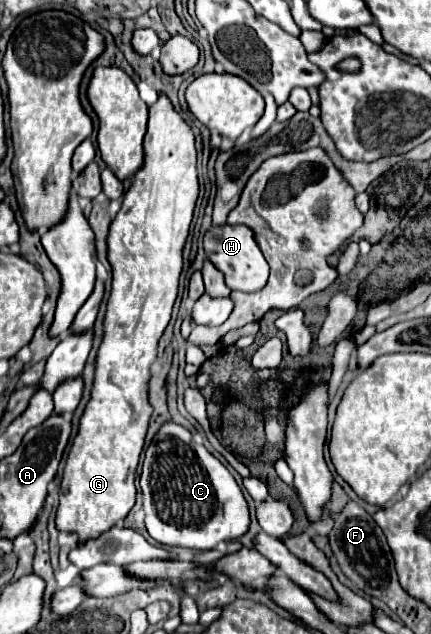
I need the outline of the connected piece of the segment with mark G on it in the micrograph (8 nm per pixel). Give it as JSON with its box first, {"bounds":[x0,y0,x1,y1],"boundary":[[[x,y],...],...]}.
{"bounds":[55,94,199,544],"boundary":[[[161,94],[159,100],[149,108],[149,128],[145,134],[143,150],[143,166],[135,174],[131,188],[123,196],[123,206],[109,228],[107,260],[113,268],[113,290],[107,304],[105,338],[95,362],[97,370],[91,400],[81,416],[79,434],[71,446],[59,486],[59,508],[55,526],[59,532],[77,534],[77,544],[99,538],[103,532],[111,530],[111,526],[121,522],[135,504],[135,472],[139,464],[139,454],[143,450],[149,416],[153,412],[147,398],[149,366],[157,358],[157,342],[165,326],[169,324],[171,308],[177,298],[177,282],[183,268],[181,252],[199,196],[195,138],[185,120],[173,110],[171,100],[165,94]]]}

